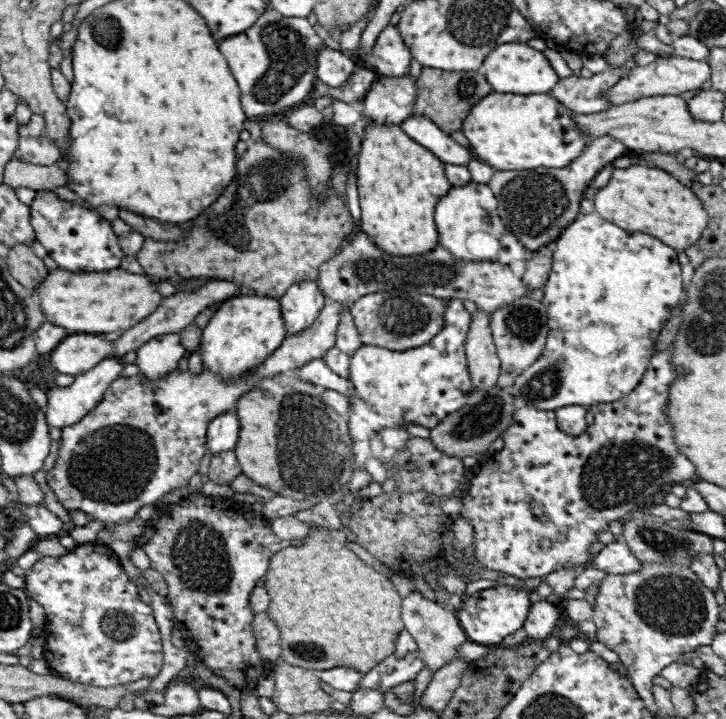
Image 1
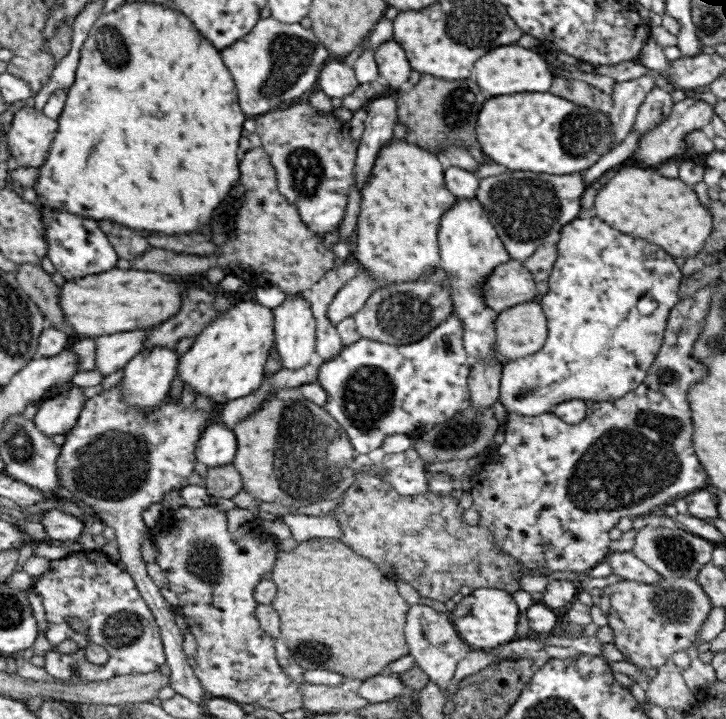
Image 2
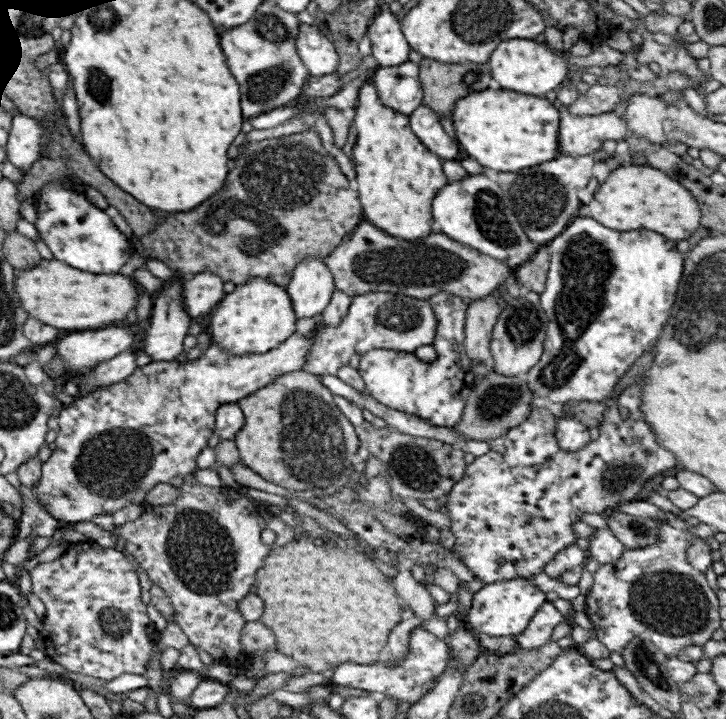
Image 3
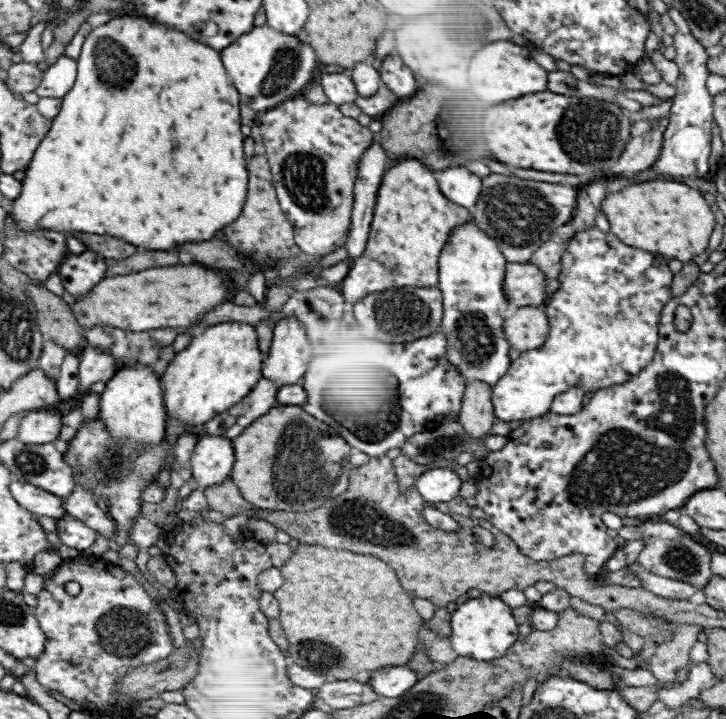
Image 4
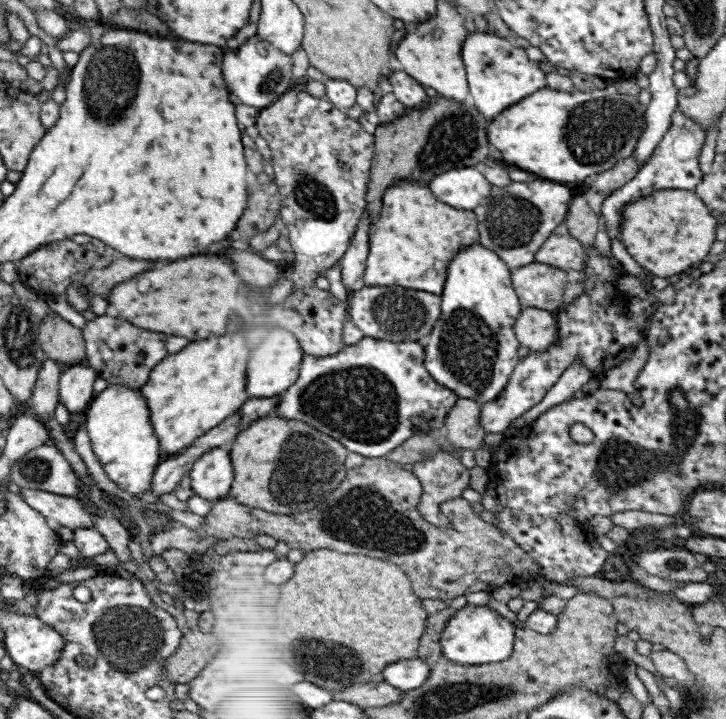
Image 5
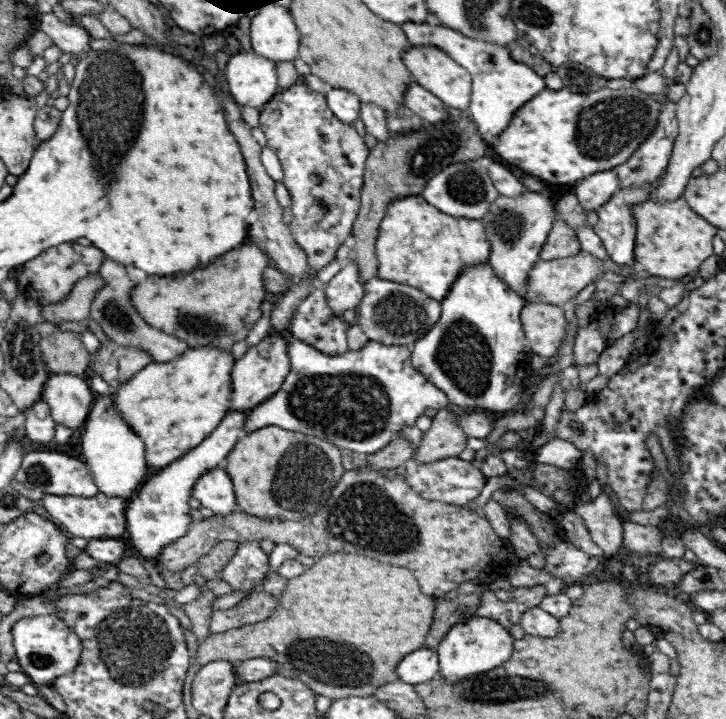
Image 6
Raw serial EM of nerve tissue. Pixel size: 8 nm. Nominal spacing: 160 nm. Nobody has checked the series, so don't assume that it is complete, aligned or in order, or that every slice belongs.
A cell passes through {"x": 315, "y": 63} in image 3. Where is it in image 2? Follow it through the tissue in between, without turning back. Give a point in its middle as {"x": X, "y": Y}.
{"x": 336, "y": 79}

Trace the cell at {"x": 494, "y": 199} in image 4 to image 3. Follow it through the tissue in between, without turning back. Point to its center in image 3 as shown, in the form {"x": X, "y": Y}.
{"x": 544, "y": 198}

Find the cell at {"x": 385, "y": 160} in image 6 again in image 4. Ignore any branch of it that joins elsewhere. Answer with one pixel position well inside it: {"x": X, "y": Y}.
{"x": 440, "y": 127}

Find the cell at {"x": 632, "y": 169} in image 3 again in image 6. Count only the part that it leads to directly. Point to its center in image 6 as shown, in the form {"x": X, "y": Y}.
{"x": 670, "y": 240}

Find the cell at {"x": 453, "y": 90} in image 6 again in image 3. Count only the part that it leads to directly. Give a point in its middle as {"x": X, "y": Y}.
{"x": 453, "y": 23}

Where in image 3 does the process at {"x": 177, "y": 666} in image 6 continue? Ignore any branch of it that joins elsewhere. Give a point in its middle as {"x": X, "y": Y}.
{"x": 93, "y": 624}

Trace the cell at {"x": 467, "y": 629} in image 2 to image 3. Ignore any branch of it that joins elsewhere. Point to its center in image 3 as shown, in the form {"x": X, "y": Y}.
{"x": 503, "y": 609}

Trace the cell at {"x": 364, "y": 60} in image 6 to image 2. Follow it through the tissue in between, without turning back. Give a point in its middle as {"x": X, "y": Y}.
{"x": 343, "y": 12}

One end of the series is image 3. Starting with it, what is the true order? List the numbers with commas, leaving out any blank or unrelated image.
3, 1, 2, 4, 5, 6

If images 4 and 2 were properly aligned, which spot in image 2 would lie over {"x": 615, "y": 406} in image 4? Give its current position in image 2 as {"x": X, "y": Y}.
{"x": 615, "y": 406}

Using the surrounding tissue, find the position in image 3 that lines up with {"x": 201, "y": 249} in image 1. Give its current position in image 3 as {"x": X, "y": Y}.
{"x": 201, "y": 249}

